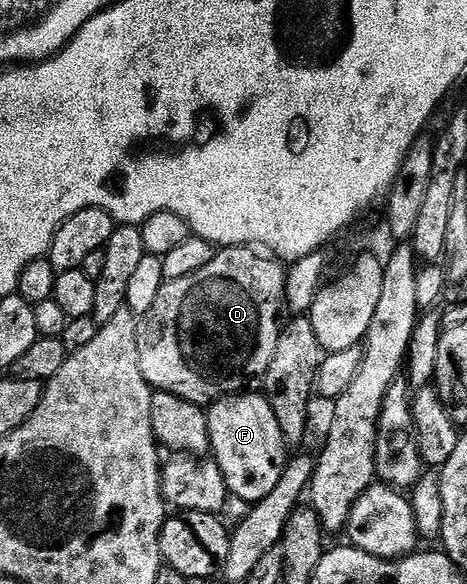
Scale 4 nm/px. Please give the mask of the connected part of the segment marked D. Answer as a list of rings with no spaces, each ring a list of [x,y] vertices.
[[[225,246],[217,249],[206,268],[190,272],[182,280],[165,281],[150,312],[143,314],[136,324],[138,364],[153,391],[173,394],[187,402],[211,404],[229,394],[247,391],[255,378],[263,379],[270,360],[274,360],[274,348],[278,348],[286,266],[275,257],[255,252],[260,253],[248,246]]]

